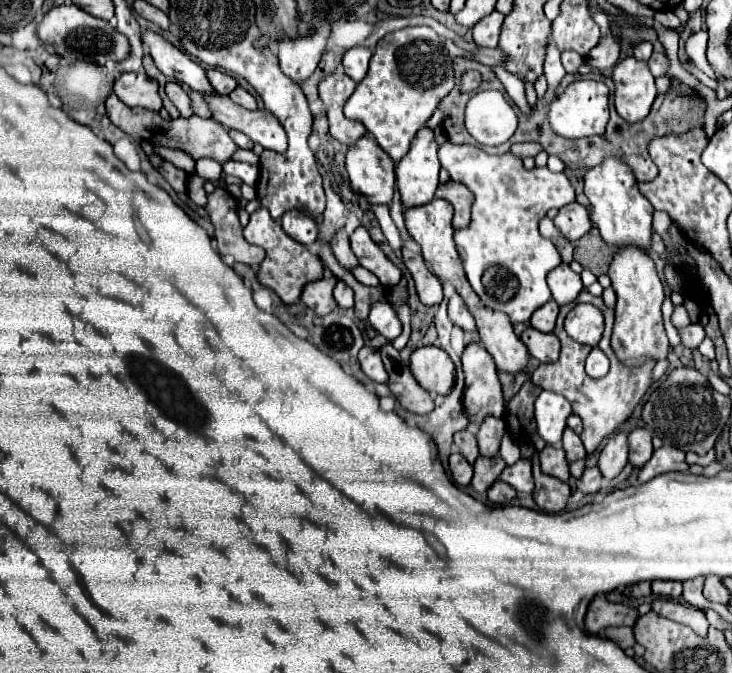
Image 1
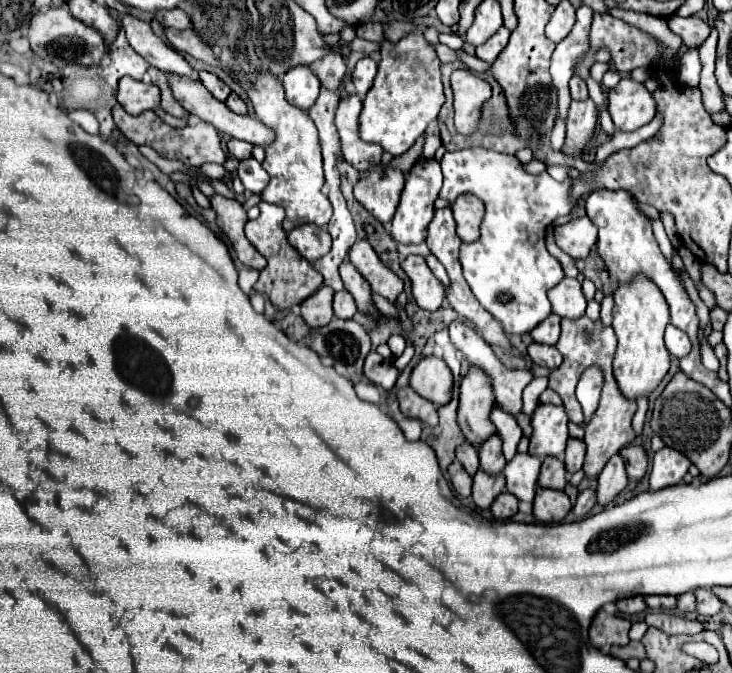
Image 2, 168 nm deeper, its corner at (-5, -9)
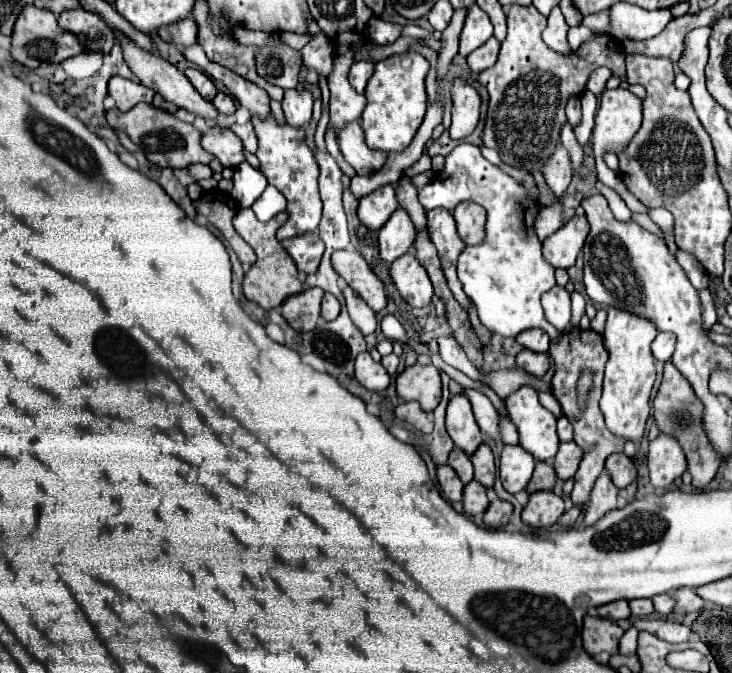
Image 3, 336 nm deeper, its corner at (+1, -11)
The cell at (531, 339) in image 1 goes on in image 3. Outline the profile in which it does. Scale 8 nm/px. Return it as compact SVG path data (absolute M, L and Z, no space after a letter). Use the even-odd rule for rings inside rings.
M522 349L516 355L516 365L522 367L526 373L530 373L534 377L542 377L548 371L550 361L548 361L548 355L546 353L534 353L534 351Z

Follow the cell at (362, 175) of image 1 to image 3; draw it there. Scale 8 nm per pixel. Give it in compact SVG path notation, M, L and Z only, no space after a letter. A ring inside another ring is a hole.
M384 185L360 199L358 217L362 225L366 225L370 231L378 231L396 209L398 209L398 201L394 189L392 185Z

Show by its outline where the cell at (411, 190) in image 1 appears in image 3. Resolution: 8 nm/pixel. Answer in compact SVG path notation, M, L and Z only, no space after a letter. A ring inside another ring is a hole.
M398 207L394 215L386 221L386 225L378 231L378 241L380 241L380 259L392 265L394 259L404 255L416 237L416 229L410 223L408 213Z

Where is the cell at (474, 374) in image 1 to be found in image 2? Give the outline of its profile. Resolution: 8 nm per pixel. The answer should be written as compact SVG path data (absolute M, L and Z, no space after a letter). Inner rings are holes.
M470 369L462 379L458 407L458 425L468 443L480 447L490 435L496 433L496 427L490 421L490 411L494 407L496 397L492 393L492 381L488 381L488 373Z

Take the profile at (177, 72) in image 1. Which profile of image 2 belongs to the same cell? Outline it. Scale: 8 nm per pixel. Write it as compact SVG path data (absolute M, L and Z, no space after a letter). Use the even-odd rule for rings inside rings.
M118 15L118 19L126 31L126 37L132 49L140 53L152 67L160 69L162 73L194 77L194 69L190 67L190 63L178 51L168 47L160 37L156 37L148 23L132 15Z

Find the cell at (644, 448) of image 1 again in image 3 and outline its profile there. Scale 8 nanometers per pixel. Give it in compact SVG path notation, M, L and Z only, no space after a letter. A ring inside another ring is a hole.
M614 453L606 459L606 471L614 479L614 485L618 489L628 487L636 479L636 467L632 459L628 459L624 453Z

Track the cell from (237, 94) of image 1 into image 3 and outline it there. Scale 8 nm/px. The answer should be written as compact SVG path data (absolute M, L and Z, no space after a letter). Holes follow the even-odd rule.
M218 93L218 95L212 99L212 105L214 105L220 113L224 113L224 115L232 115L232 113L236 111L232 97L226 95L226 93Z

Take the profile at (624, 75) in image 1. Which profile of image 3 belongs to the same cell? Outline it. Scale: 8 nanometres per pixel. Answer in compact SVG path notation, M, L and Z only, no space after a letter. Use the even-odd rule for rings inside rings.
M618 87L618 89L612 89L612 91L604 91L604 93L602 93L602 101L600 101L600 105L598 105L594 131L592 131L592 149L594 149L598 179L600 179L604 185L612 187L612 189L624 199L624 203L628 205L630 211L646 213L648 209L646 209L638 199L634 199L634 195L630 195L630 191L626 189L626 185L622 183L622 179L604 165L604 155L606 155L608 151L612 151L612 153L624 151L626 145L630 143L630 139L634 137L634 133L638 131L640 123L642 123L642 101L640 101L638 97L634 97L628 89L620 89L620 87Z

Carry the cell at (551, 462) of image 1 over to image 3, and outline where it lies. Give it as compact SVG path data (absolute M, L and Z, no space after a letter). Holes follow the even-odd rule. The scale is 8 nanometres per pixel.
M538 461L536 463L536 469L534 469L534 475L530 479L530 483L526 485L526 493L536 493L536 491L542 491L542 489L552 489L556 483L556 473L554 473L554 467L550 463L542 463Z

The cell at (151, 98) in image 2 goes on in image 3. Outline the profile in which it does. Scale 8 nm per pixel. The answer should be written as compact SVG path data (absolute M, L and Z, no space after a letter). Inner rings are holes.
M112 77L108 81L108 93L116 101L116 107L120 111L128 111L134 105L138 105L140 101L152 103L152 97L154 97L152 89L144 87L142 83L134 83L134 81L122 79L122 77Z

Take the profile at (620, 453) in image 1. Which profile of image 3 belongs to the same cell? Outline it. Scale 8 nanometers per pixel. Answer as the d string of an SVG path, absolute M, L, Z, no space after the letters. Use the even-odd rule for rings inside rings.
M604 471L598 479L596 479L596 485L592 489L592 495L590 495L590 503L588 503L588 509L584 513L584 523L586 525L594 525L600 517L604 517L608 511L616 509L616 497L618 497L618 489L616 485L612 483L610 475Z

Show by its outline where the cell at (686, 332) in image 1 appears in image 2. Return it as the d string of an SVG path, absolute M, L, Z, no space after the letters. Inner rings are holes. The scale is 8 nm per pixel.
M668 325L666 327L666 347L668 347L668 351L674 355L674 357L684 357L684 355L688 355L690 351L692 351L692 341L690 341L690 337L684 333L684 331L680 331L680 329L676 329L674 325Z

